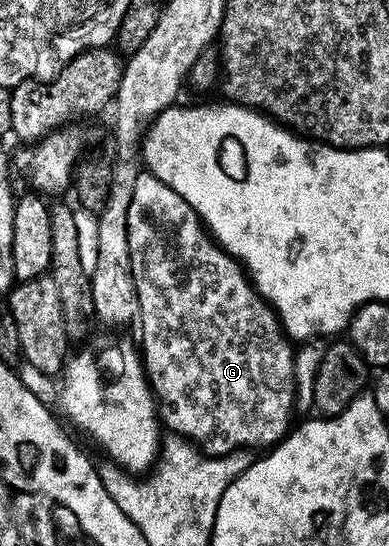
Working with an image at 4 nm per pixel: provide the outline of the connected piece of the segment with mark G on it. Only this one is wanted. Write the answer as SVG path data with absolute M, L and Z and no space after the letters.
M146 171L140 172L137 183L133 186L133 199L129 202L129 259L131 278L135 284L139 304L137 326L139 325L140 331L143 332L141 360L147 379L151 383L151 391L157 398L157 413L162 424L170 432L180 433L182 437L198 446L204 454L213 457L226 457L228 453L236 453L238 449L263 451L278 445L292 428L291 407L294 407L297 401L292 342L283 332L283 326L280 325L275 310L255 292L255 286L251 284L251 278L247 276L243 266L216 245L214 237L207 232L197 211L193 211L193 207L189 207L189 203L185 203L185 199L181 199L181 195L173 191L173 187L161 183L161 179Z

